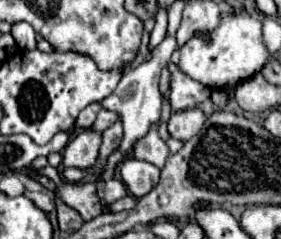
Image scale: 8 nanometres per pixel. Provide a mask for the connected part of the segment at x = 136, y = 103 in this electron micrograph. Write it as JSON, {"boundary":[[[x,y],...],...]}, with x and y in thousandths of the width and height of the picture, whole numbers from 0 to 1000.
{"boundary":[[[591,146],[591,163],[548,205],[541,247],[534,247],[534,255],[512,255],[512,264],[505,264],[498,280],[484,280],[484,289],[441,297],[441,314],[434,314],[434,331],[427,331],[413,381],[406,381],[391,406],[377,406],[377,414],[363,423],[363,448],[370,448],[370,456],[413,464],[413,473],[427,481],[427,506],[441,515],[441,582],[434,582],[427,615],[384,657],[384,674],[377,674],[377,690],[370,690],[370,715],[363,715],[363,732],[356,732],[356,757],[399,749],[399,741],[406,741],[406,715],[413,715],[413,699],[420,699],[420,682],[434,682],[441,657],[456,657],[456,649],[470,640],[470,607],[477,607],[484,590],[498,590],[498,573],[512,573],[512,556],[527,556],[527,540],[534,540],[541,523],[562,523],[562,515],[569,515],[569,473],[577,473],[577,389],[569,389],[569,372],[562,372],[569,297],[577,297],[577,280],[605,255],[612,222],[637,205],[641,192],[626,180],[626,163]]]}

